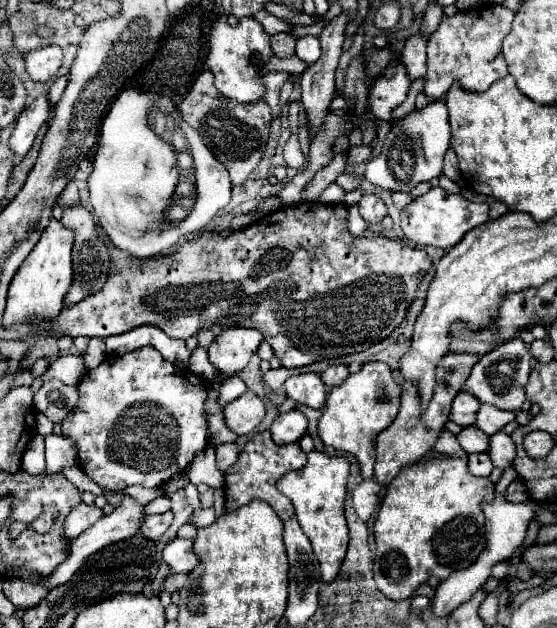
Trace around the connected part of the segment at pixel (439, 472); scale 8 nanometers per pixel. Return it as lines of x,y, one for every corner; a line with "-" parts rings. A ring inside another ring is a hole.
422,458
414,464
404,466
400,474
388,484
386,496
374,520
374,538
378,542
378,550
374,556
374,580
378,590
392,600
404,600
410,598
414,590
430,576
442,580
456,570
472,566
472,562
476,562
476,558
484,550
486,542
482,502
492,502
492,496
492,482
488,478
470,474
466,458

